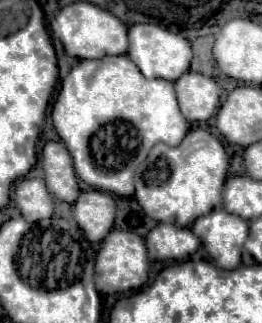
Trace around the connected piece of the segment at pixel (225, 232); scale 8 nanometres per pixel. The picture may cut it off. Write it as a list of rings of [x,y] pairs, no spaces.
[[[223,207],[199,217],[191,231],[197,233],[205,251],[221,269],[237,269],[241,265],[241,251],[245,243],[245,219],[227,213]]]

